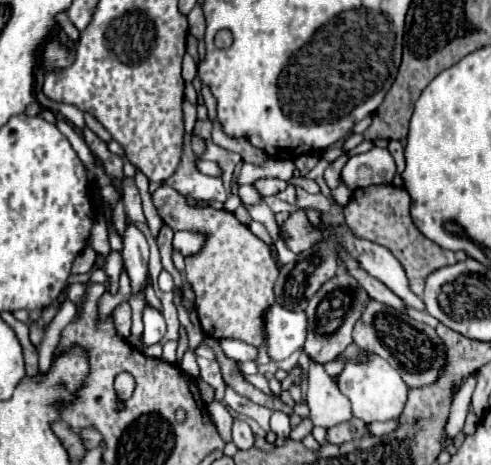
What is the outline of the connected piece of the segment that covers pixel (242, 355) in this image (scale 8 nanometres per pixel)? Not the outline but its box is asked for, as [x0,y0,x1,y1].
[220,339,258,361]

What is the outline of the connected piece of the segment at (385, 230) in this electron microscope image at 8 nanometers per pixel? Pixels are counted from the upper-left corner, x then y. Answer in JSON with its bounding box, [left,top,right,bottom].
[344,185,466,297]

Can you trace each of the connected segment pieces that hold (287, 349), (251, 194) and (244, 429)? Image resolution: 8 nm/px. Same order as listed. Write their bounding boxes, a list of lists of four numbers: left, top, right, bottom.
[[266,305,306,359],[238,185,262,205],[232,421,254,449]]

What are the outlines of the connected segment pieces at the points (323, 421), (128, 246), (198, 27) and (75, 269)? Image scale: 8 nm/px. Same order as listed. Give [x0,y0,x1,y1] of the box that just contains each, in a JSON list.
[[306,363,352,429],[124,227,148,293],[188,5,206,41],[72,245,94,275]]

